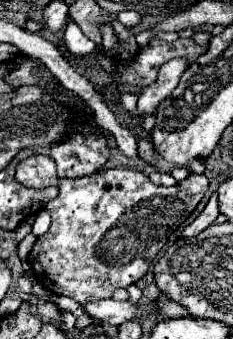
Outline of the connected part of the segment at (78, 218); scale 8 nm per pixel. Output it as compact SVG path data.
M102 169L80 179L62 179L60 195L46 205L52 215L50 229L36 239L28 263L38 283L56 295L72 297L78 303L88 299L108 299L118 287L128 287L142 279L154 257L164 249L168 237L188 219L208 189L206 175L190 175L174 187L158 187L136 169Z

